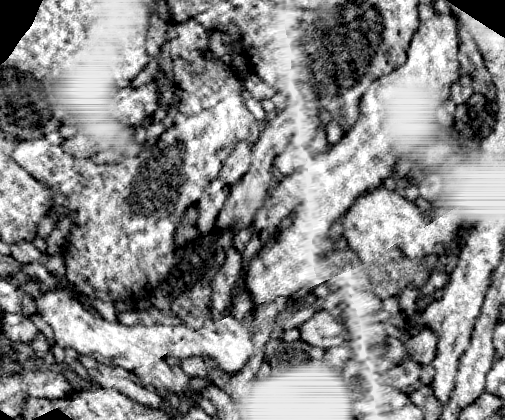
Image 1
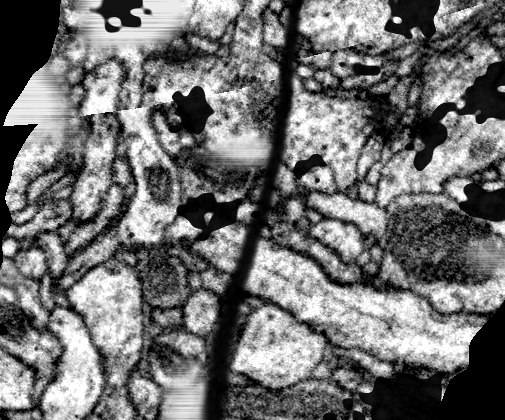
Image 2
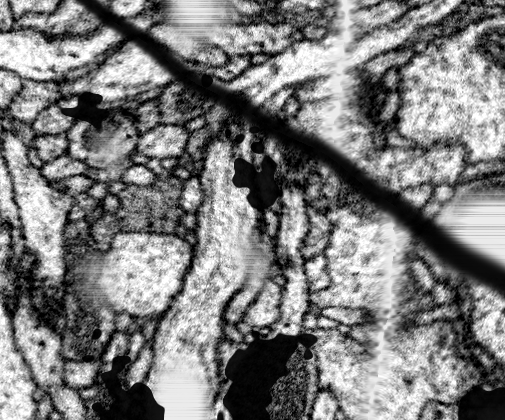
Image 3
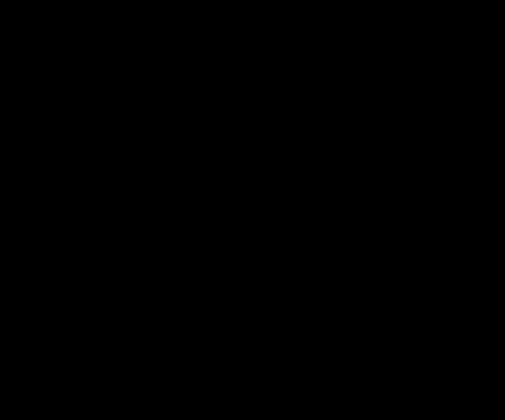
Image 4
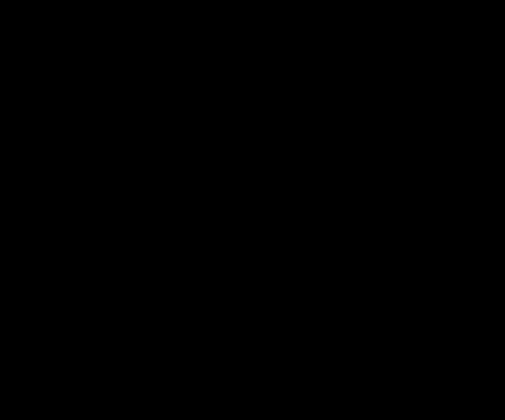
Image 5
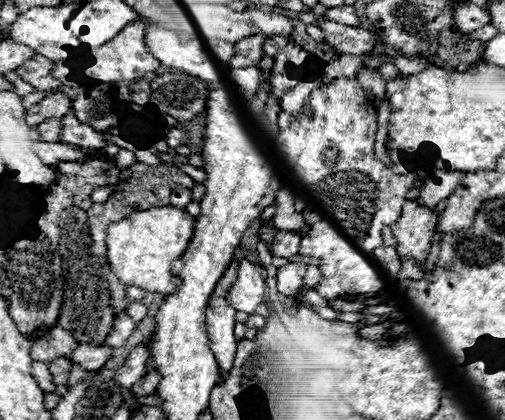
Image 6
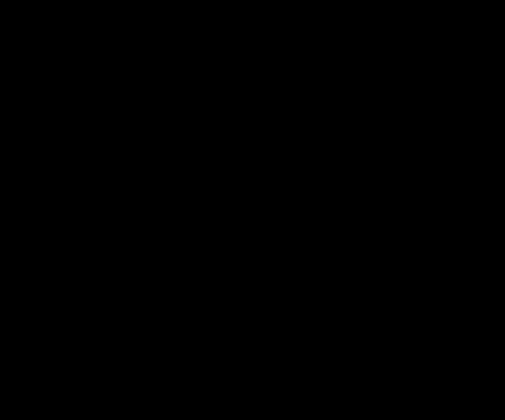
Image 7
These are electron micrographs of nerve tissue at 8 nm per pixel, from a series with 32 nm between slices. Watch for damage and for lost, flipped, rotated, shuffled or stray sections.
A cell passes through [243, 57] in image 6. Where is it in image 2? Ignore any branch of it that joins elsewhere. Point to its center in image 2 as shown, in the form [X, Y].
[122, 175]

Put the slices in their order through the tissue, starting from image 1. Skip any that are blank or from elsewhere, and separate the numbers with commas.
1, 3, 2, 6

